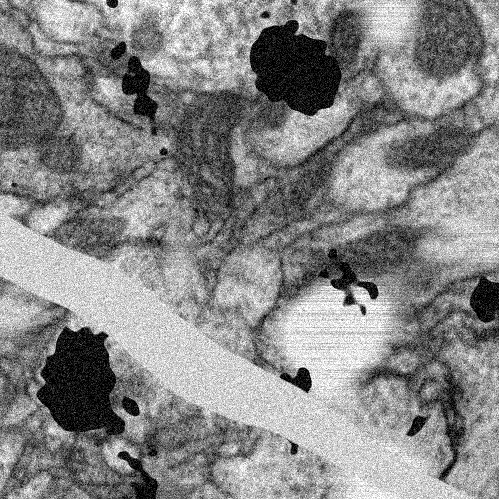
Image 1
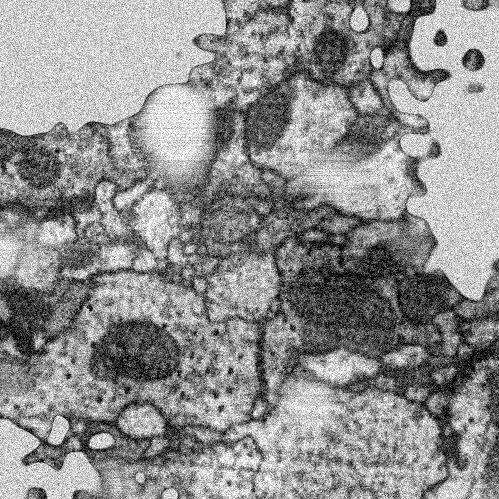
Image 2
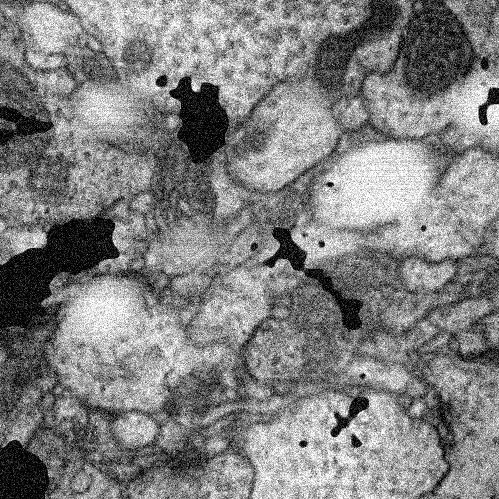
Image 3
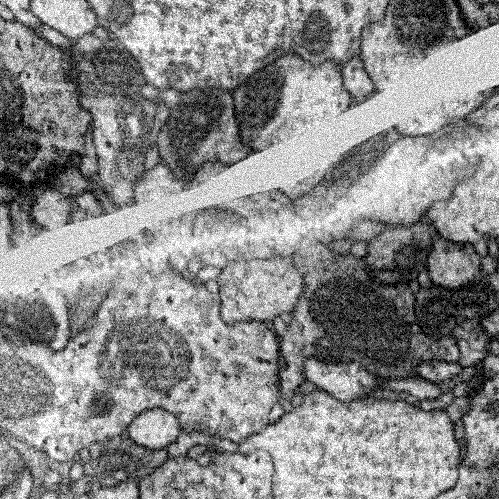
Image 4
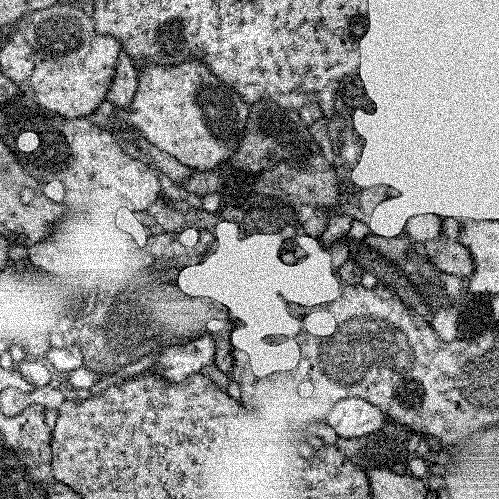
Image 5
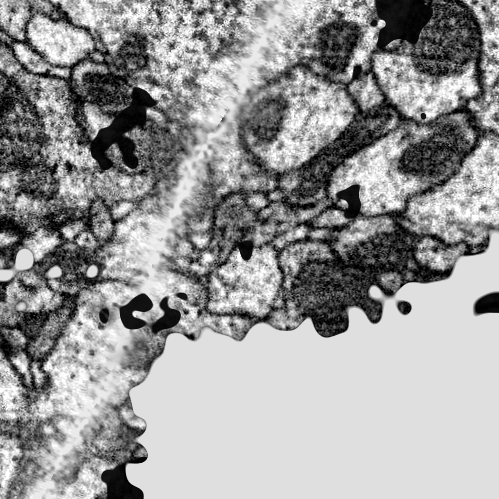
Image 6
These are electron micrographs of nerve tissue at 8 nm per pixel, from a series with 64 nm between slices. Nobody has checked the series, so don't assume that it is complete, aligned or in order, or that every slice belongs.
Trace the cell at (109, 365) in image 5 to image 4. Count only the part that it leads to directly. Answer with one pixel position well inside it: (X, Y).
(346, 317)

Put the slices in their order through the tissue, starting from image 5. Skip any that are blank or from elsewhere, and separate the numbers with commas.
5, 4, 2, 6, 1, 3

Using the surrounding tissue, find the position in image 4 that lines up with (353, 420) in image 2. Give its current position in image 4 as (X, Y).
(366, 432)

